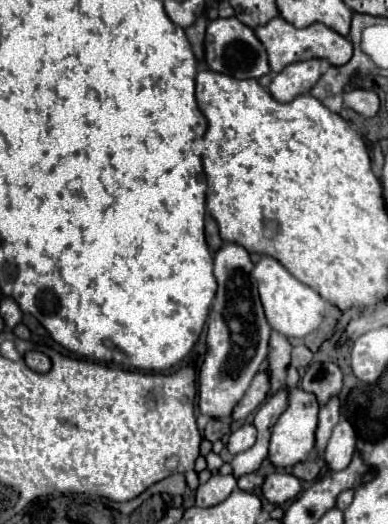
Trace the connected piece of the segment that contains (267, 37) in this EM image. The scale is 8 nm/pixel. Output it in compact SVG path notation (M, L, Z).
M277 17L277 19L271 19L269 23L257 27L255 31L257 31L257 37L261 39L261 43L267 49L269 67L271 67L273 73L279 73L289 63L305 61L305 59L313 59L313 57L319 57L319 59L327 57L329 63L333 63L333 65L345 65L353 55L351 41L341 37L339 33L335 33L333 29L329 29L329 27L321 25L321 23L313 23L313 25L305 27L305 29L297 29L291 23L287 23L285 19Z

